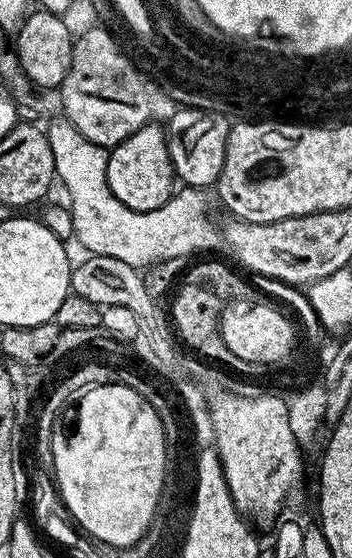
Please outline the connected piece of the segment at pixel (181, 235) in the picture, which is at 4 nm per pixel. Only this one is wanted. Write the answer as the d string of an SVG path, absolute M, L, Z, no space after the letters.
M57 117L47 127L51 157L55 161L55 175L71 193L70 213L73 215L76 242L86 247L88 254L115 257L138 269L148 269L155 263L184 260L196 251L209 253L212 247L221 247L223 235L209 216L206 192L200 187L182 186L159 209L136 211L127 209L123 201L111 193L107 185L109 151L87 141L64 117Z

